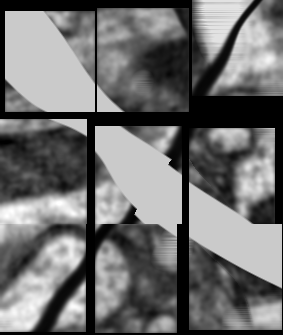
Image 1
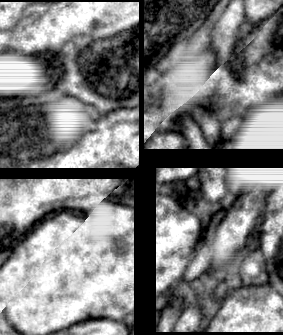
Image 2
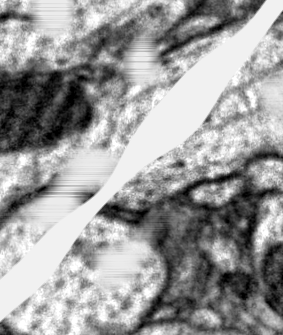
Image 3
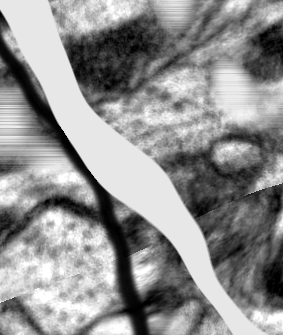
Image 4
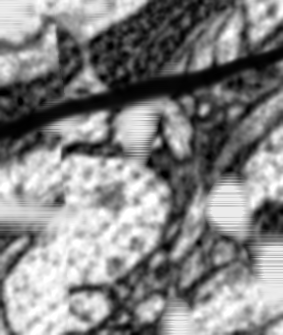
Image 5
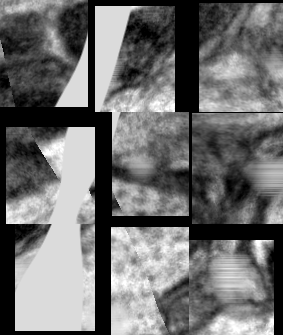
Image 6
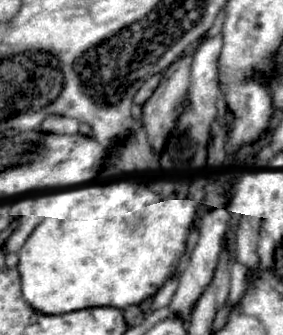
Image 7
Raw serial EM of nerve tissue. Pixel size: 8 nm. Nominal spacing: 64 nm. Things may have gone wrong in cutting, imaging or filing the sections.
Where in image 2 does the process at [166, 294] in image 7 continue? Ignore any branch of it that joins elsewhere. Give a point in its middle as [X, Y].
[203, 260]

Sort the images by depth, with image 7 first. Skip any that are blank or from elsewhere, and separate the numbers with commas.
7, 5, 2, 6, 4, 1, 3

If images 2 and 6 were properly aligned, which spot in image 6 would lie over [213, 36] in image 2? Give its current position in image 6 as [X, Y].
[242, 35]

